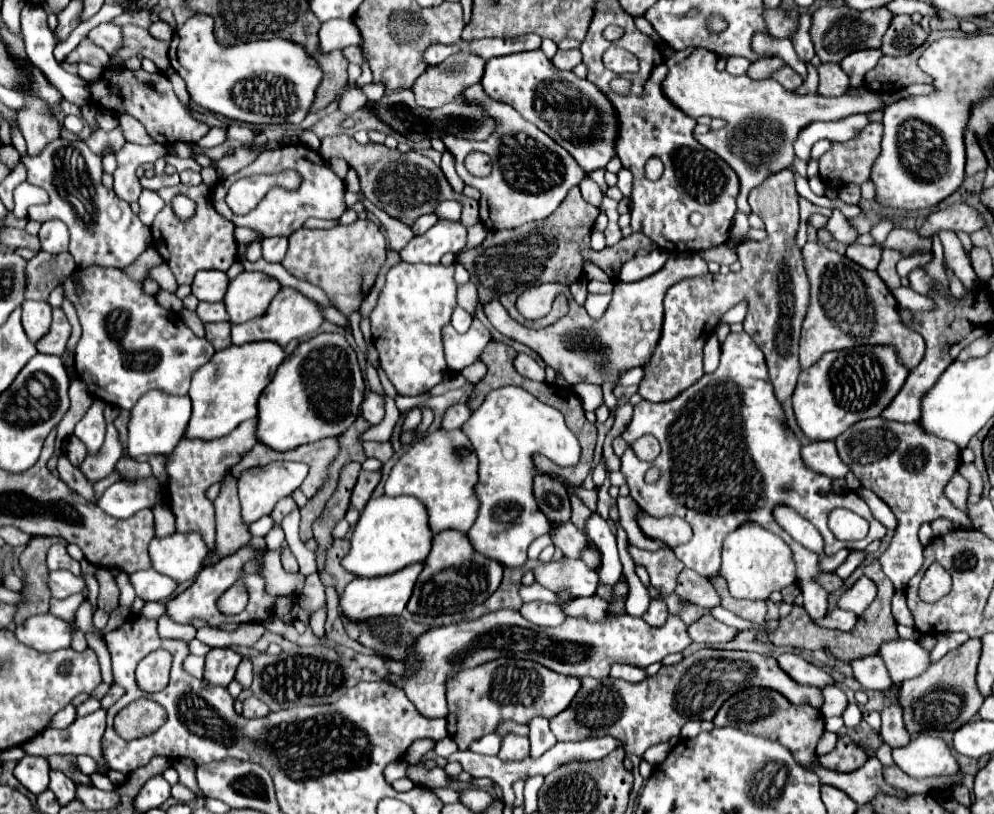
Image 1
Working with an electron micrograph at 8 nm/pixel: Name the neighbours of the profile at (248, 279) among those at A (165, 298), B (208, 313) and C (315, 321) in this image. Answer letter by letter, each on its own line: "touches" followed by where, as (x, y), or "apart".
A: apart
B: touches (226, 310)
C: touches (259, 315)

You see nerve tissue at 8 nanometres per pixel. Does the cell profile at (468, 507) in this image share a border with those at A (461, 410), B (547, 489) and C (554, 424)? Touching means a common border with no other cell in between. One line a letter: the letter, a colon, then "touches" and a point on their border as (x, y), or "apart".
A: touches (450, 430)
B: apart
C: touches (478, 477)

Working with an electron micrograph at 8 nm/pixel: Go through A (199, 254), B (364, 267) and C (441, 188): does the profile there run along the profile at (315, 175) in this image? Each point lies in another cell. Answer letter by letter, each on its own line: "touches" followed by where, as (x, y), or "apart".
A: touches (220, 213)
B: touches (294, 231)
C: touches (320, 156)

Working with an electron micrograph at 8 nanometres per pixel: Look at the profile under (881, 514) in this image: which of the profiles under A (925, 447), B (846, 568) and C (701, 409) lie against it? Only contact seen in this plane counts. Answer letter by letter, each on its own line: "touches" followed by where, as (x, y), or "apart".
A: touches (884, 503)
B: apart
C: touches (871, 511)

